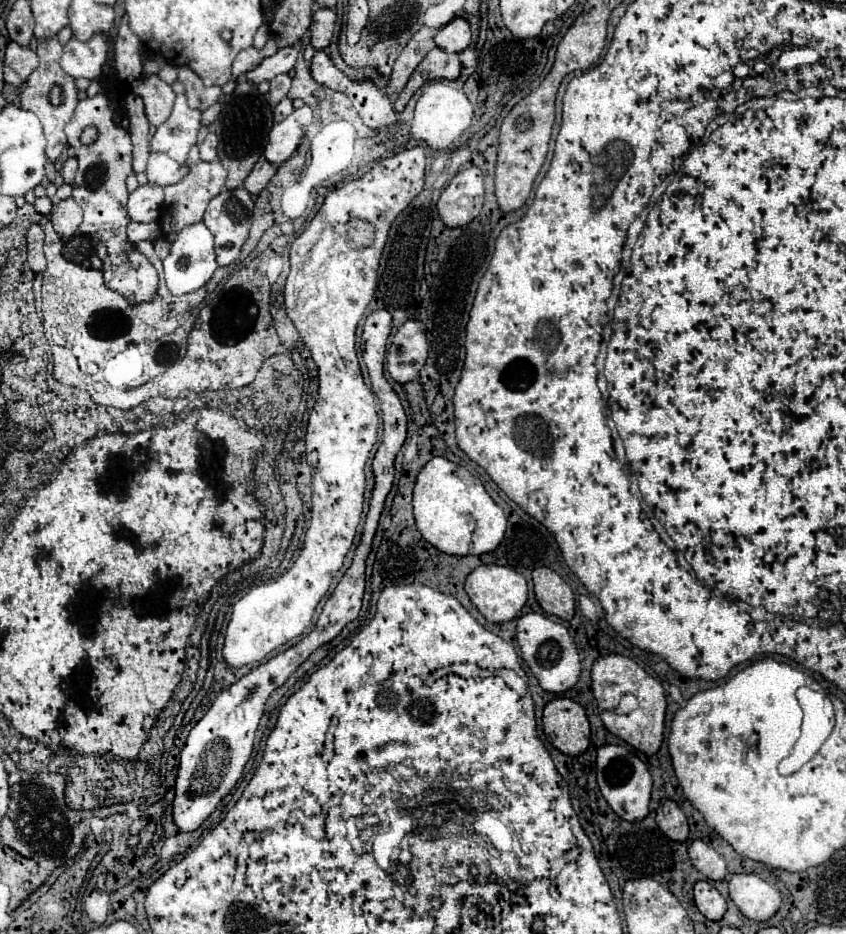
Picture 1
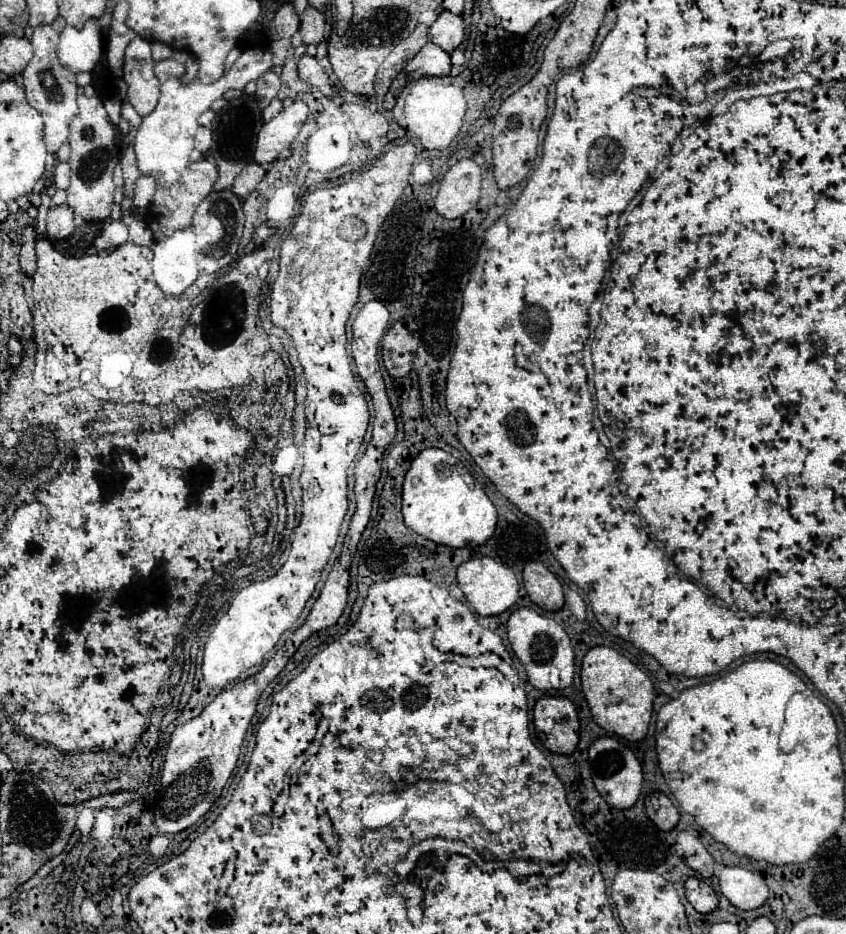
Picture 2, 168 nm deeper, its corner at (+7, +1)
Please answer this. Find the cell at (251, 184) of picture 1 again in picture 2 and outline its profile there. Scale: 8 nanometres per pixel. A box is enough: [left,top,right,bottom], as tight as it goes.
[233,161,265,199]

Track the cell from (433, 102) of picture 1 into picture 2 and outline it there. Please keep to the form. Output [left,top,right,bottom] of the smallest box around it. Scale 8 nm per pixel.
[405,77,467,151]

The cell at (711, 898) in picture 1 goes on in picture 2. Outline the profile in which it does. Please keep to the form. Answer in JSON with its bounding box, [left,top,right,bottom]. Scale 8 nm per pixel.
[685,877,719,913]

